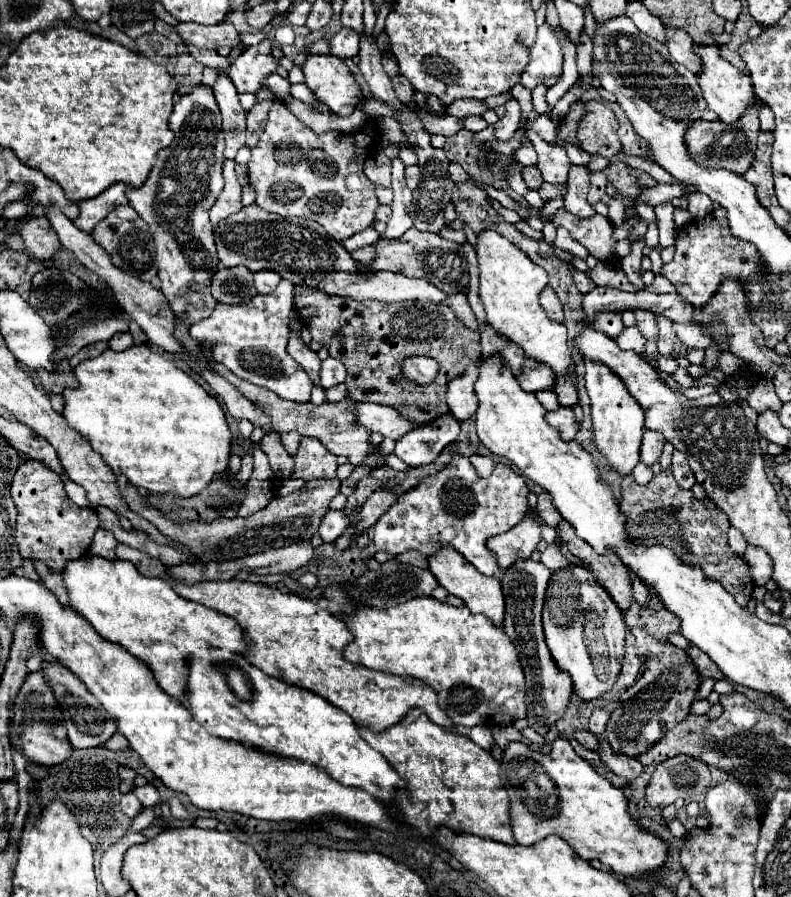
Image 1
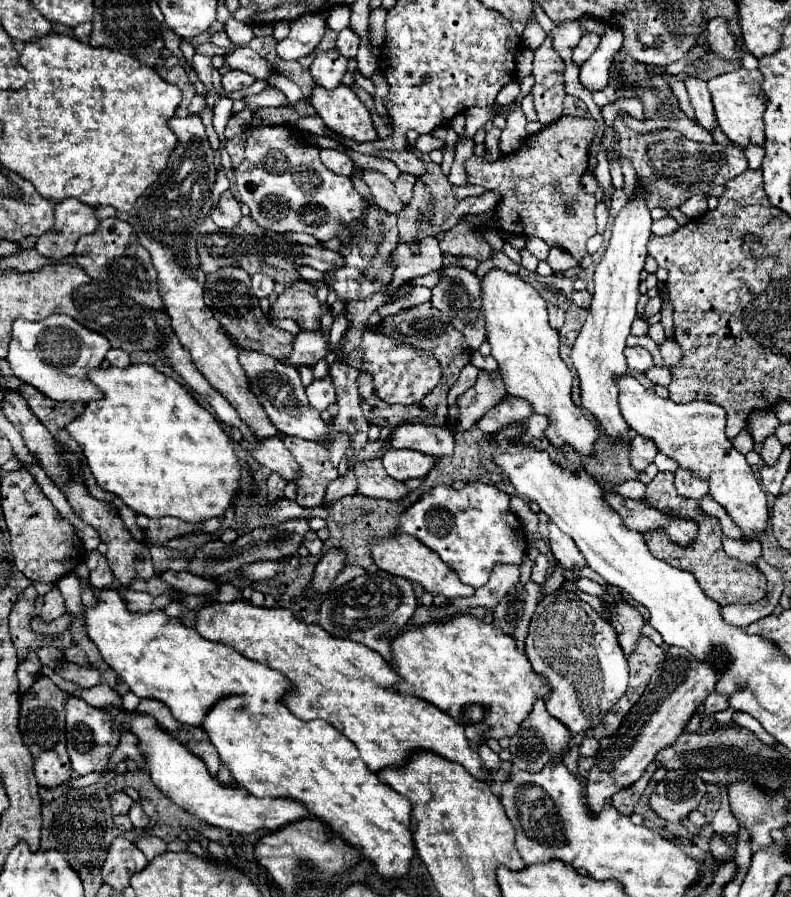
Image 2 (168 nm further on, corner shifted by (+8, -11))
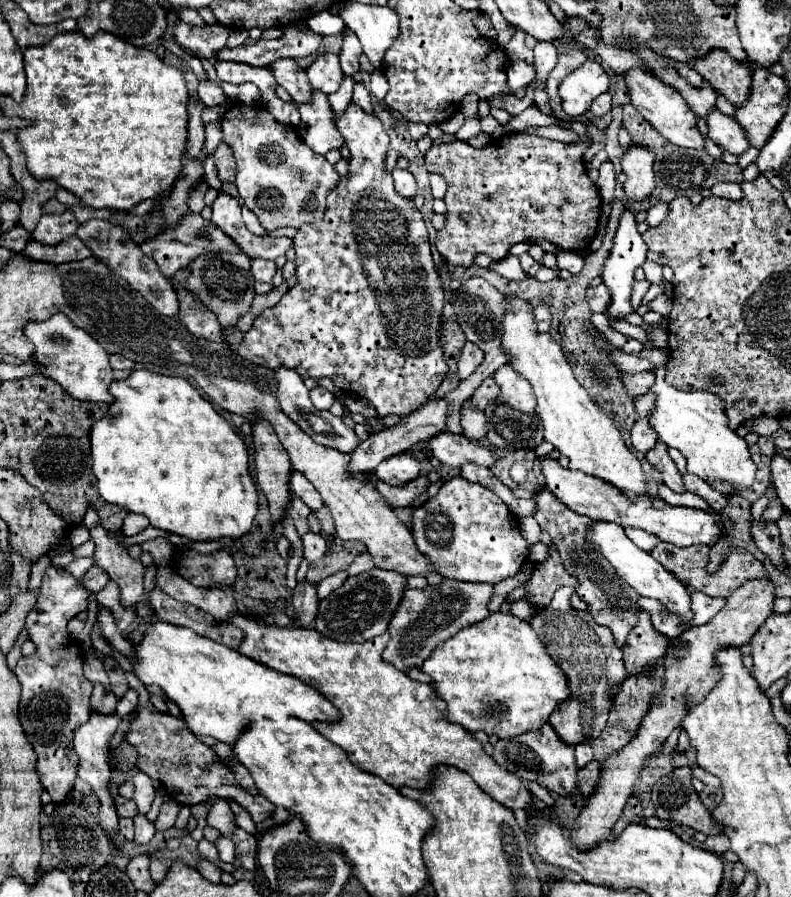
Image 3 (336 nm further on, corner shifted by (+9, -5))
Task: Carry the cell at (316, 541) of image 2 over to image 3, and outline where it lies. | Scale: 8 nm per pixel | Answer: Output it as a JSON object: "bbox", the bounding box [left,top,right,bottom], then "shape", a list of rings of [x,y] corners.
{"bbox":[301,531,327,563],"shape":[[[309,531],[309,533],[303,535],[301,539],[303,539],[303,555],[305,555],[305,559],[307,559],[309,563],[313,563],[313,561],[317,561],[317,559],[321,559],[321,557],[325,555],[327,543],[325,543],[323,535]]]}

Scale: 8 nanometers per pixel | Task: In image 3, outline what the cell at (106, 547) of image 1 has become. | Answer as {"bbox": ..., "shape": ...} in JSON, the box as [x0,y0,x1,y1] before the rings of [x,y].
{"bbox":[83,567,109,593],"shape":[[[91,567],[91,569],[85,573],[85,577],[83,577],[85,589],[87,589],[87,591],[93,591],[93,593],[99,593],[99,591],[107,585],[107,581],[109,581],[107,573],[105,573],[103,569],[99,569],[99,567]]]}

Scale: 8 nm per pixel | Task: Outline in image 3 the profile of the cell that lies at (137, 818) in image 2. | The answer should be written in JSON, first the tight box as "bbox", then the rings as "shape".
{"bbox":[133,815,155,845],"shape":[[[137,815],[133,821],[135,821],[135,843],[141,843],[141,845],[149,843],[155,835],[153,823],[145,815]]]}

